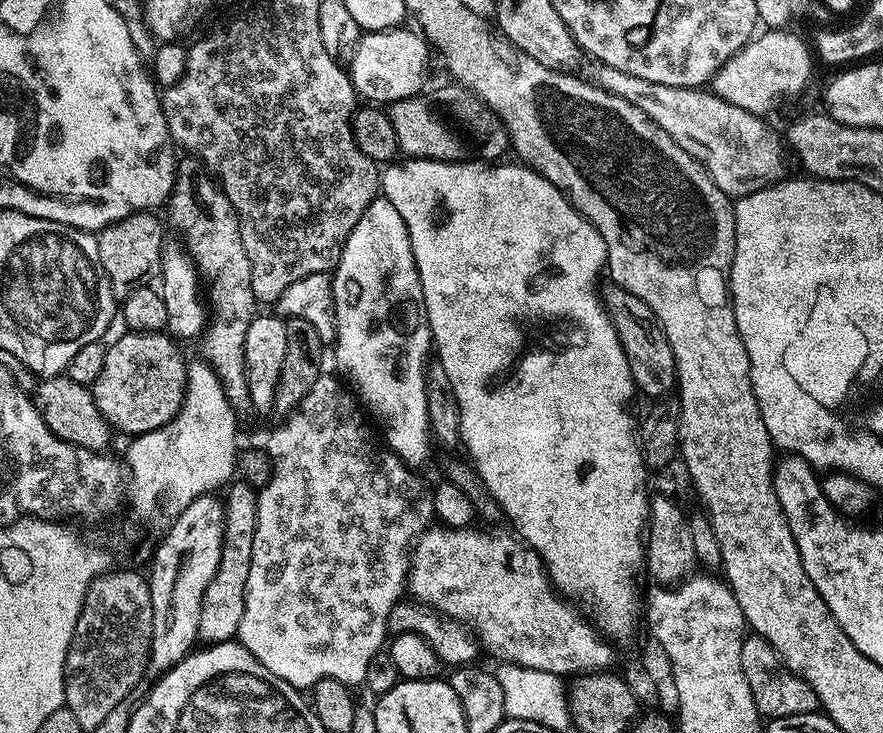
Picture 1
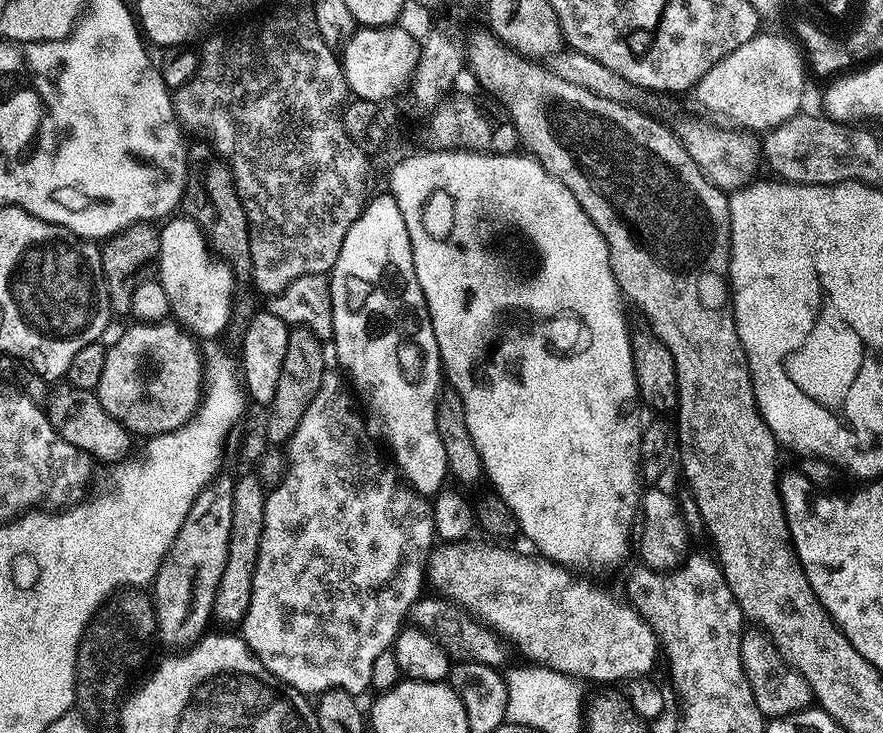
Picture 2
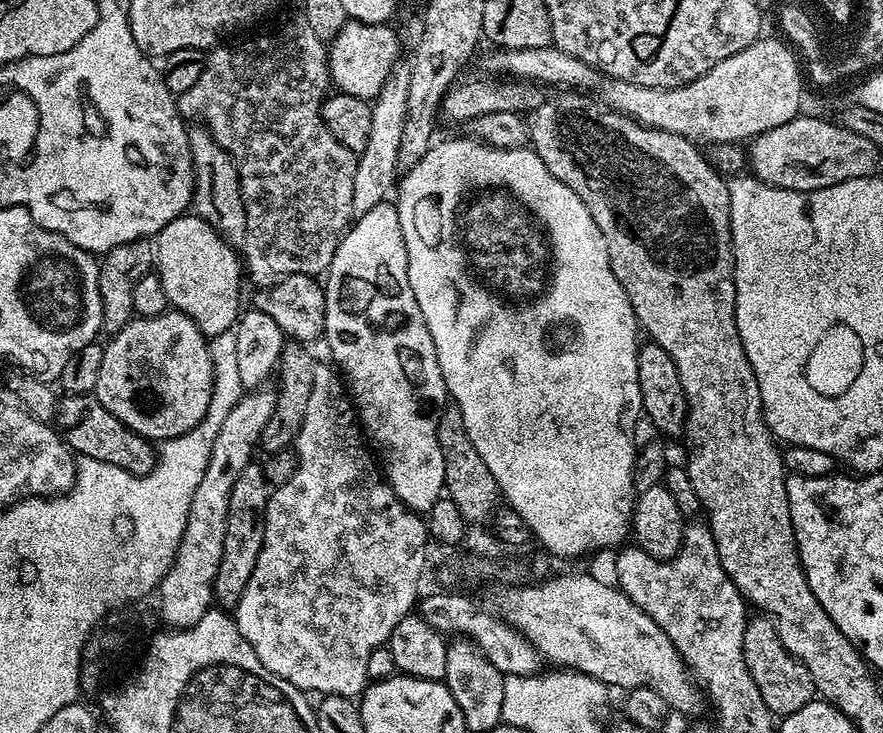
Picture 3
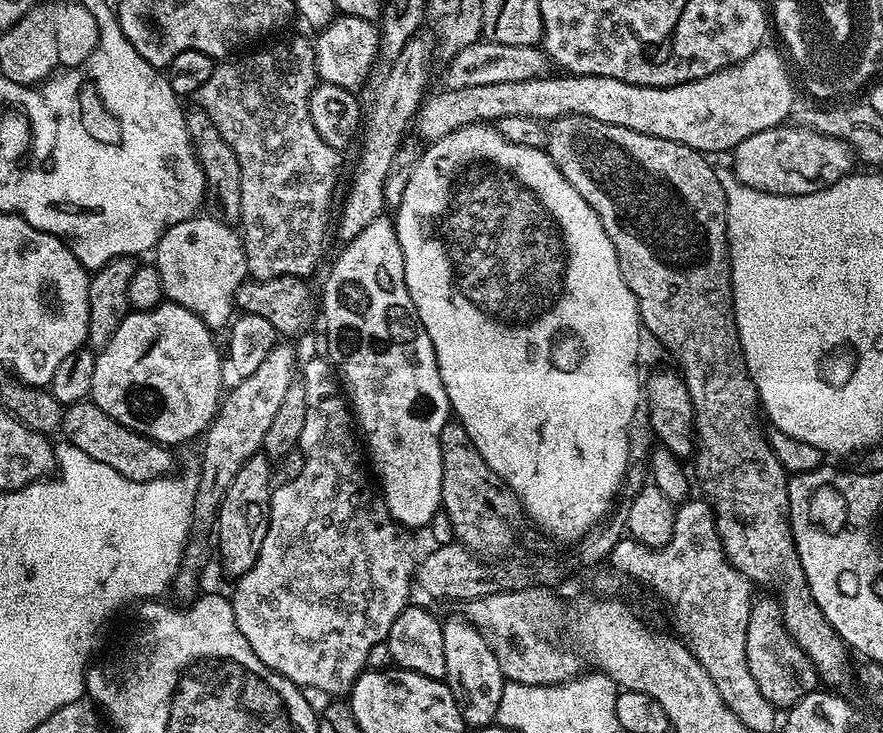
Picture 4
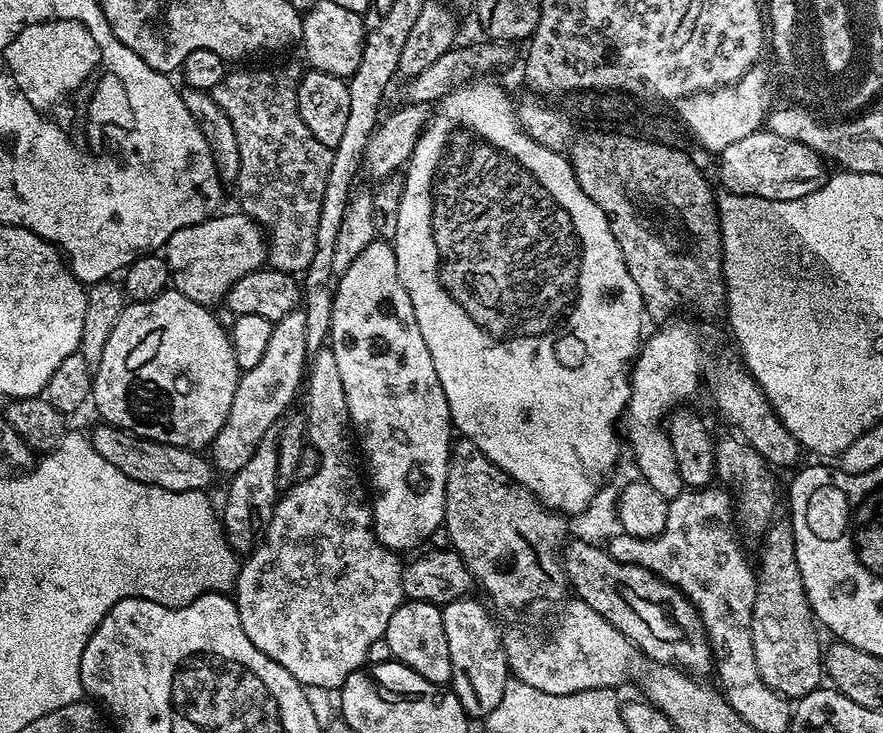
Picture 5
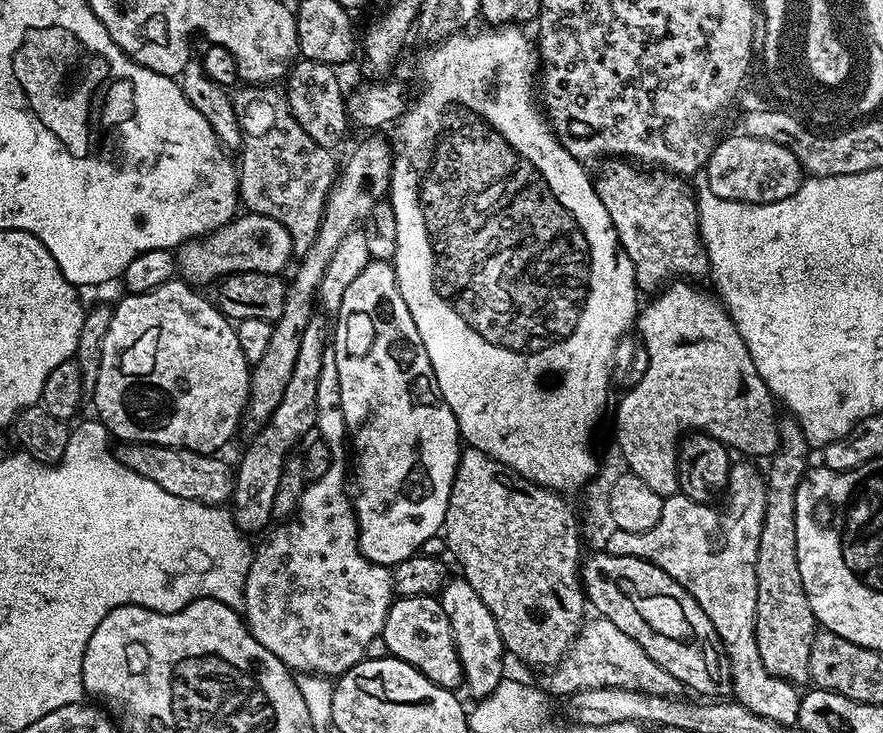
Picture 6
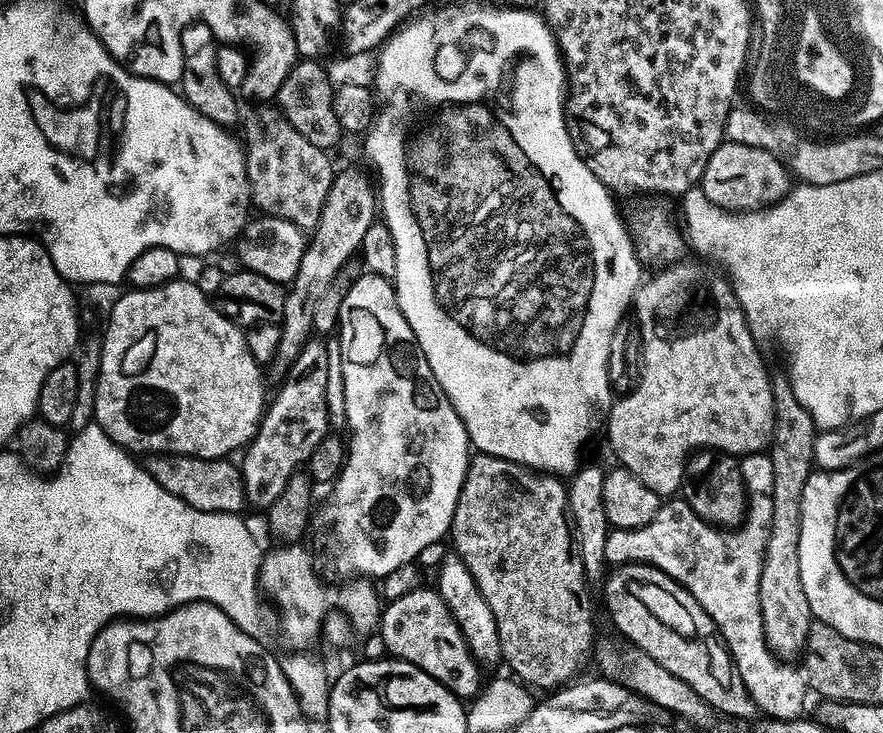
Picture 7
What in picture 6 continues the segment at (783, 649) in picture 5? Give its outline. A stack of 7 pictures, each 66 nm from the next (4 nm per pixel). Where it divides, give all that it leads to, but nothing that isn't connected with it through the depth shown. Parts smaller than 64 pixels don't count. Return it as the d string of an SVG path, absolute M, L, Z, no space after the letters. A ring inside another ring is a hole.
M788 414L779 421L780 444L767 461L766 483L768 486L768 502L766 518L756 563L758 574L758 602L756 603L756 637L758 638L758 654L762 654L762 664L770 674L788 680L791 684L803 686L810 680L810 646L818 631L816 612L810 610L810 602L806 590L802 586L802 574L798 570L798 530L796 529L796 495L806 473L809 471L808 451L810 445L796 417Z

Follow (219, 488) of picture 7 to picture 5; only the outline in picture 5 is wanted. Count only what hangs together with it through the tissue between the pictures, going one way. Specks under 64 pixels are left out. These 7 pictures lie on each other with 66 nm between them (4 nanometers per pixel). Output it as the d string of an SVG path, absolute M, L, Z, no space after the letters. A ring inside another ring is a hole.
M101 423L99 427L90 432L94 450L98 450L98 454L110 462L110 466L122 470L122 474L126 474L126 478L135 484L151 484L171 492L202 492L209 487L207 484L214 477L211 463L205 457L203 460L199 451L159 444L153 440L141 440L111 424Z

